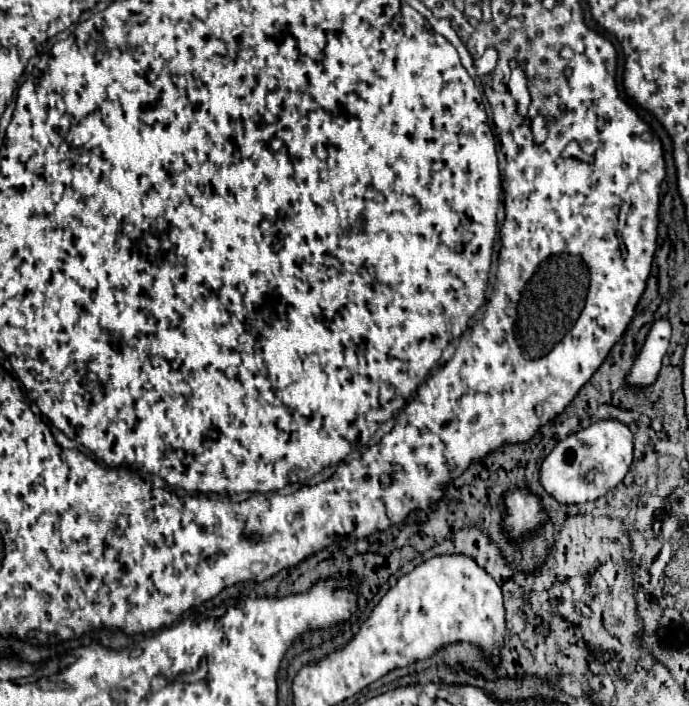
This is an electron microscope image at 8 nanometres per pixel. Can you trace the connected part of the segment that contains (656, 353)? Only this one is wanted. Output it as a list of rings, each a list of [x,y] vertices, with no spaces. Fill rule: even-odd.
[[[660,319],[652,325],[646,343],[638,355],[638,359],[634,361],[634,367],[630,369],[628,375],[628,383],[634,387],[644,387],[644,385],[652,385],[660,373],[660,365],[662,365],[662,357],[668,349],[668,339],[670,339],[670,323]]]

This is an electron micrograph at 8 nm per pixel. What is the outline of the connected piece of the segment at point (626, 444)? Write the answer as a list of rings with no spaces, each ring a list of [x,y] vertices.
[[[602,419],[586,429],[580,429],[578,433],[568,435],[546,455],[540,465],[540,483],[544,491],[558,503],[566,505],[580,505],[606,495],[622,483],[632,465],[632,441],[634,437],[630,429],[616,419]]]

